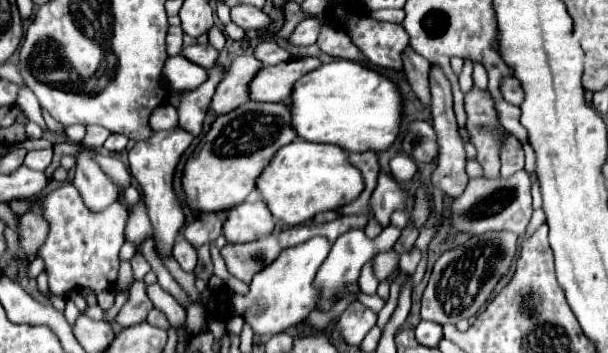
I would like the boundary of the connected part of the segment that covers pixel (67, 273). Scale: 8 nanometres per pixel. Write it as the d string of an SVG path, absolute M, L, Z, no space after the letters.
M63 184L43 196L45 216L51 224L49 238L39 248L39 254L45 260L45 270L49 272L49 288L53 294L63 296L63 292L77 288L91 288L95 292L111 290L117 282L119 270L119 250L125 242L125 220L127 208L121 204L111 204L103 212L91 212L73 184Z

